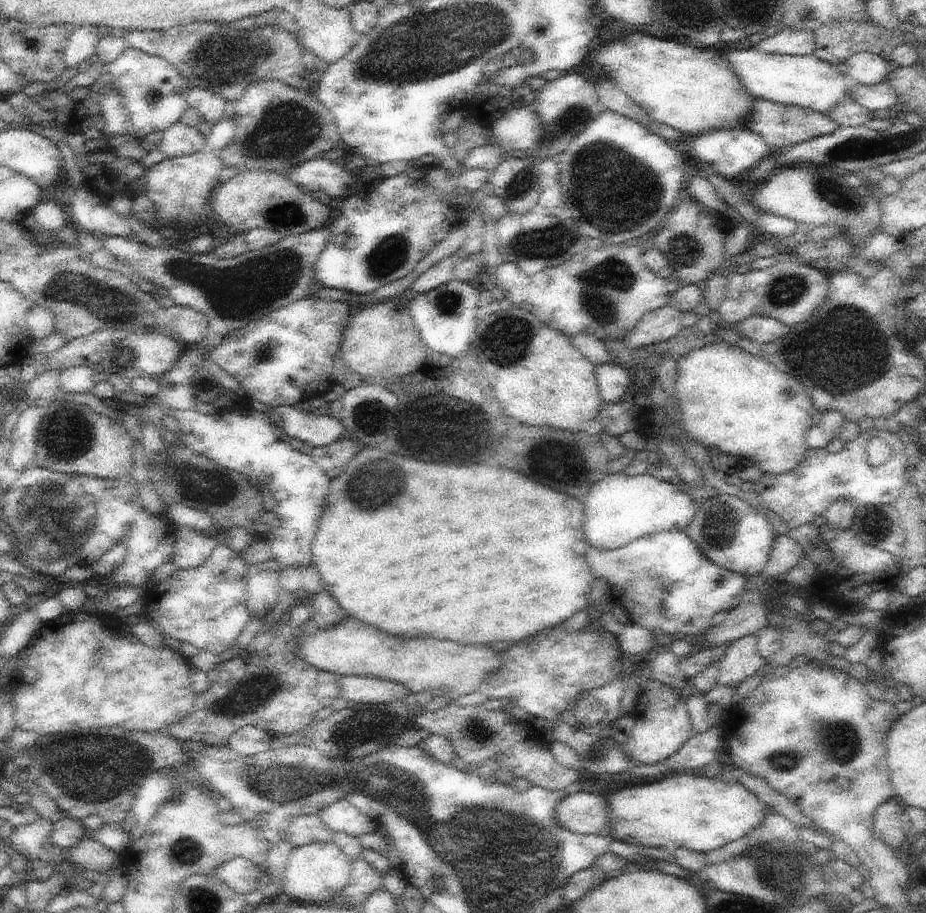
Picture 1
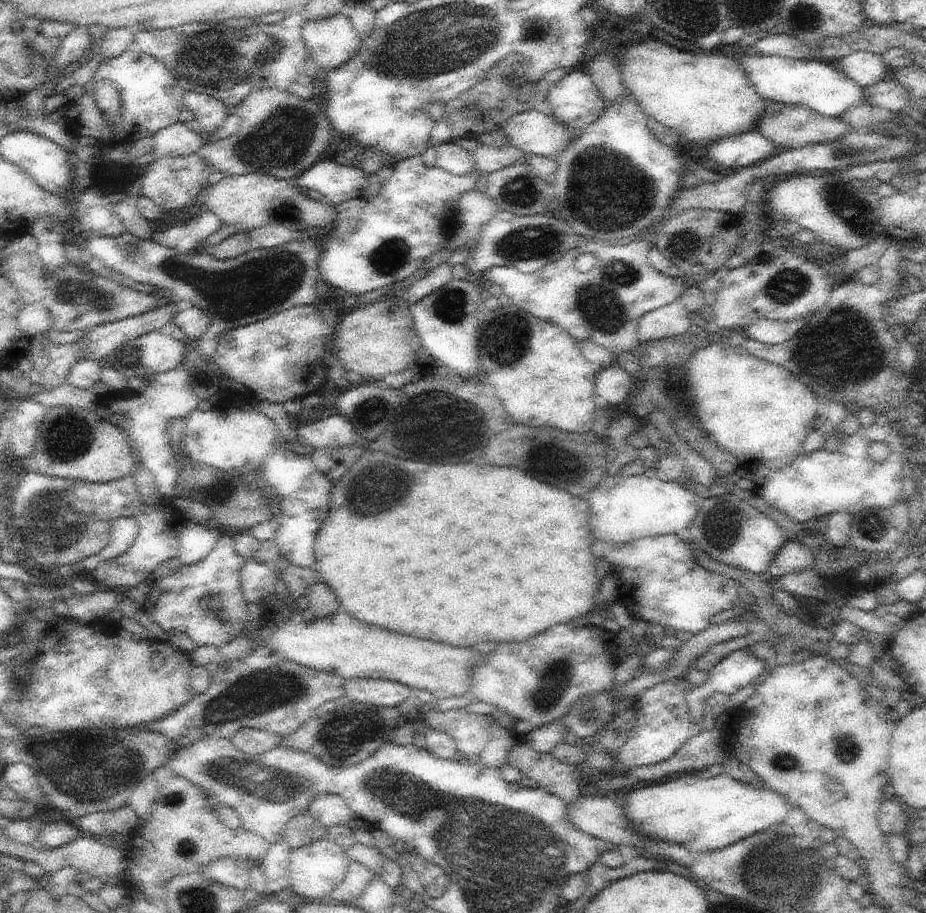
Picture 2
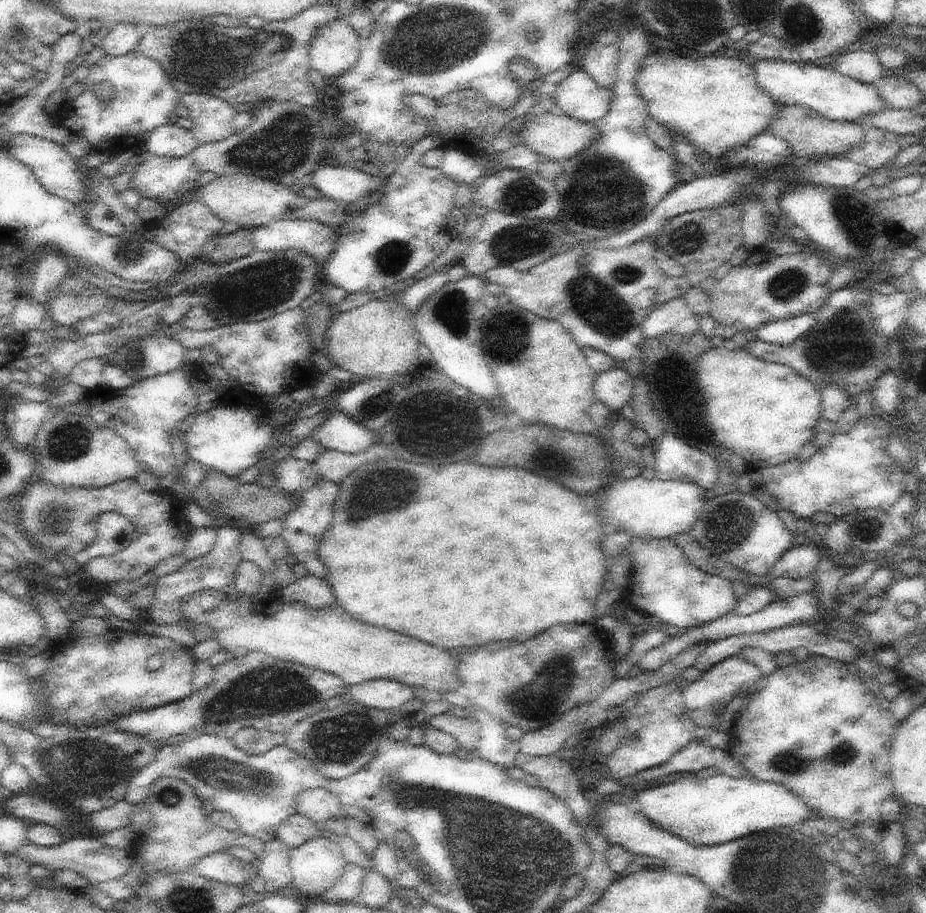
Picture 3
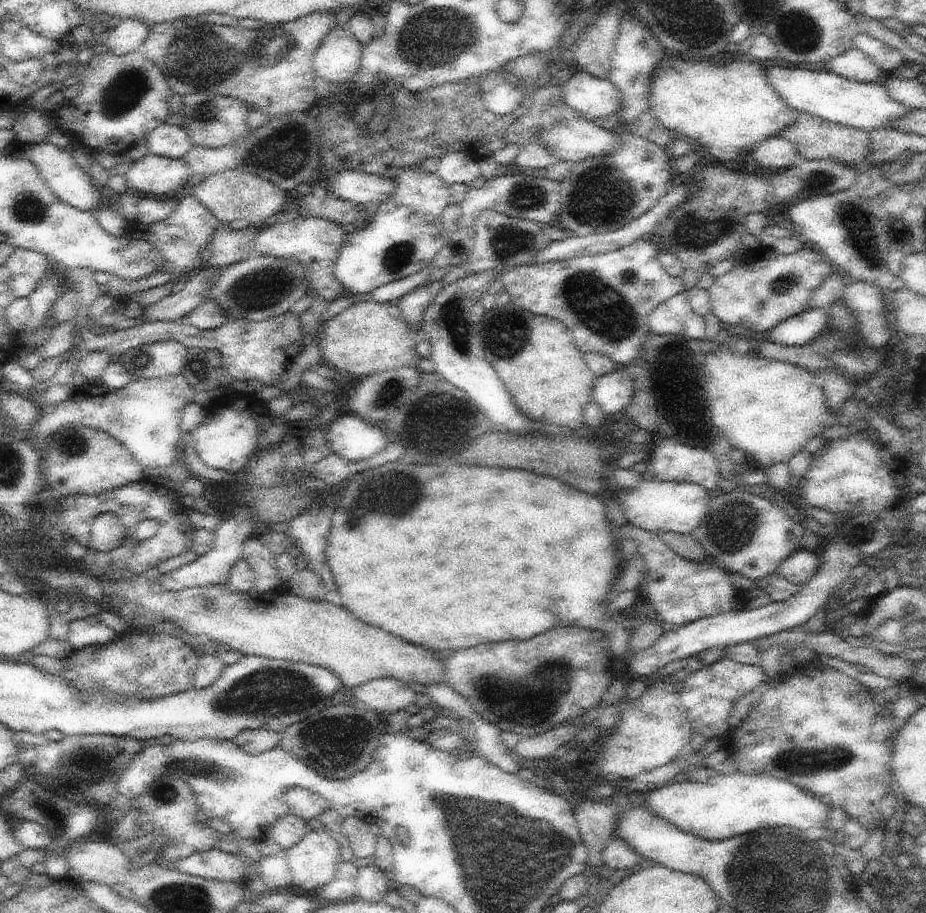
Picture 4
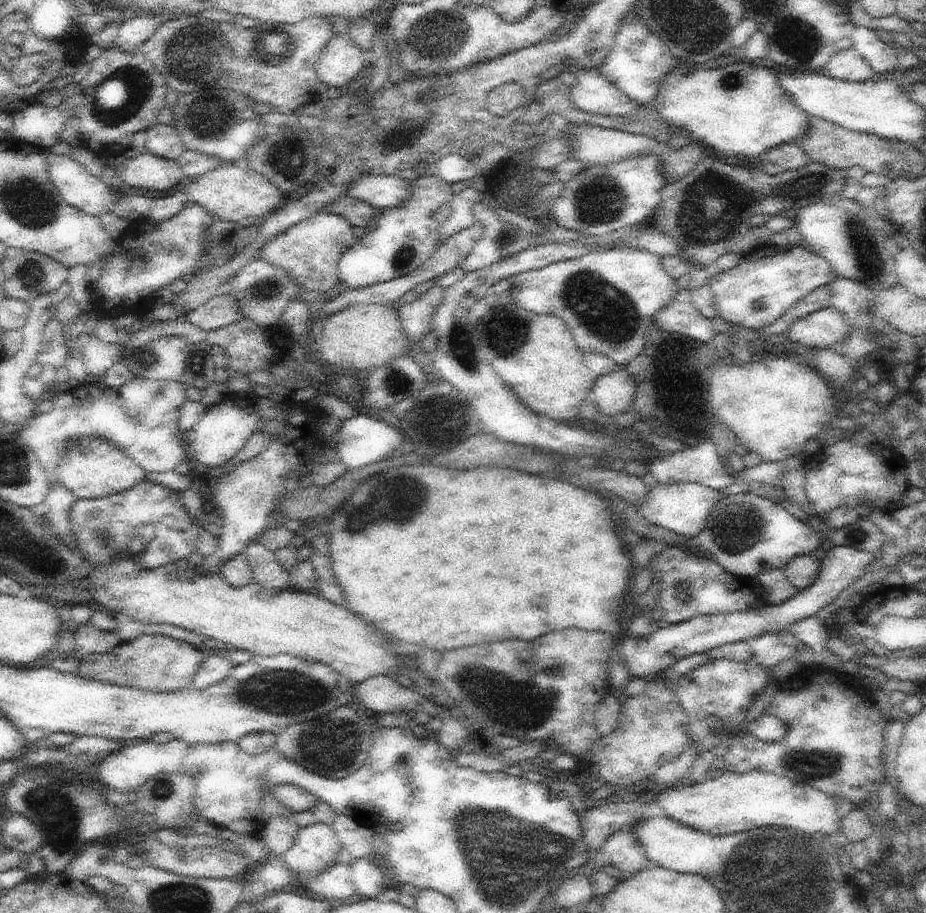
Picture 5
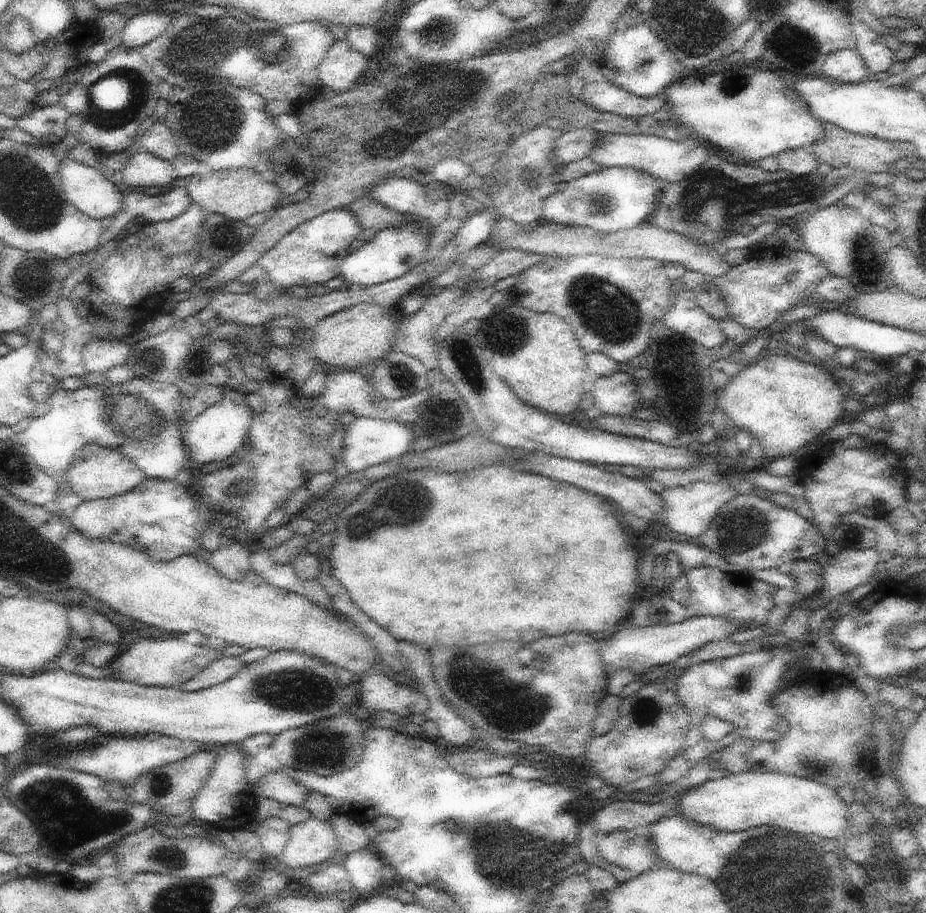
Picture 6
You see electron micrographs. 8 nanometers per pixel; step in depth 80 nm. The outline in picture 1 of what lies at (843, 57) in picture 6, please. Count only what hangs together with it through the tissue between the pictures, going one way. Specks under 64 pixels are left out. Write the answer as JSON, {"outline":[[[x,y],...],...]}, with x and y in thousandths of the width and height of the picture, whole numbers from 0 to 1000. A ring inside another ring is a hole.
{"outline":[[[930,56],[913,67],[910,77],[921,91],[945,93],[958,88],[962,74],[962,67],[952,60]]]}

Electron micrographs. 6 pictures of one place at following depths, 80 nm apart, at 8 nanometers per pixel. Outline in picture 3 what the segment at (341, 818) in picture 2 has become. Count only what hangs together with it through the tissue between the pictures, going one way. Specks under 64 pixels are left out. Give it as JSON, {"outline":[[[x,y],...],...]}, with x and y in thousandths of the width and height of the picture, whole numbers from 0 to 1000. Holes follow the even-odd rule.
{"outline":[[[350,864],[326,865],[320,872],[320,883],[320,890],[335,896],[343,905],[350,905],[354,896],[371,894],[365,874]]]}

